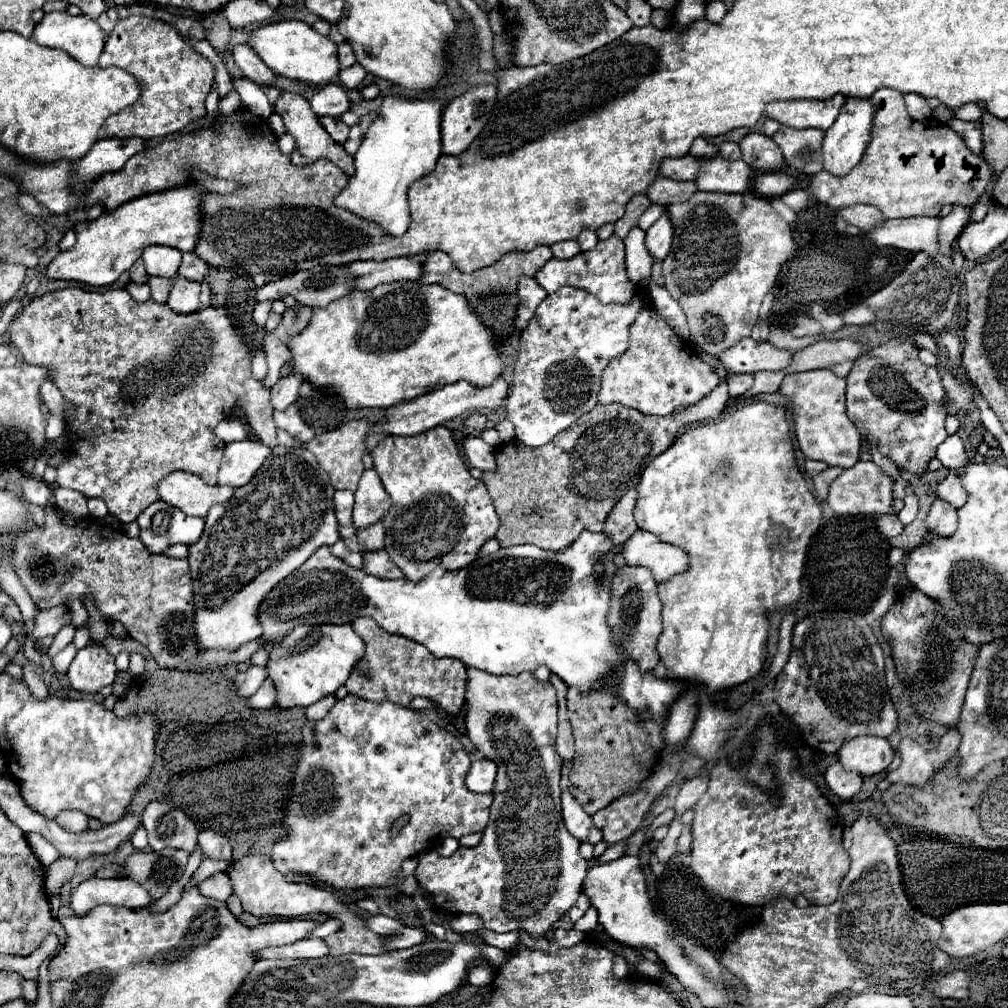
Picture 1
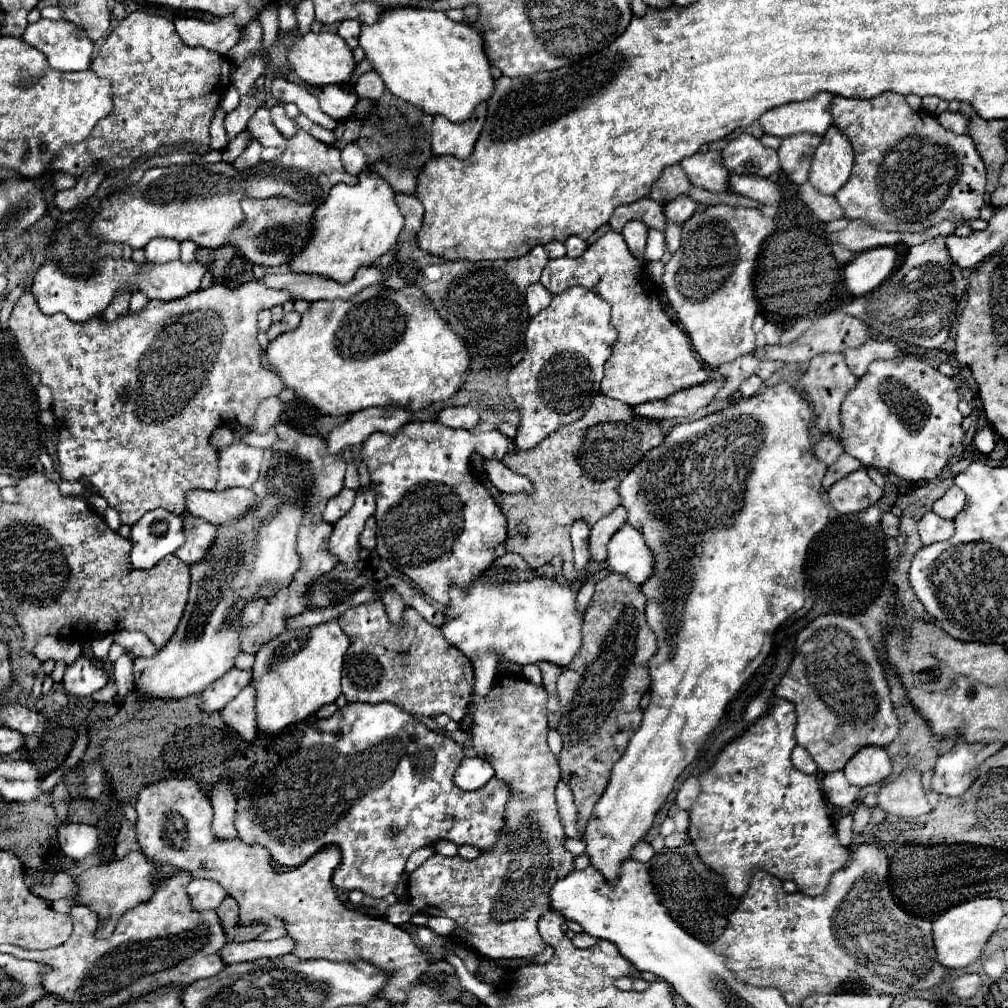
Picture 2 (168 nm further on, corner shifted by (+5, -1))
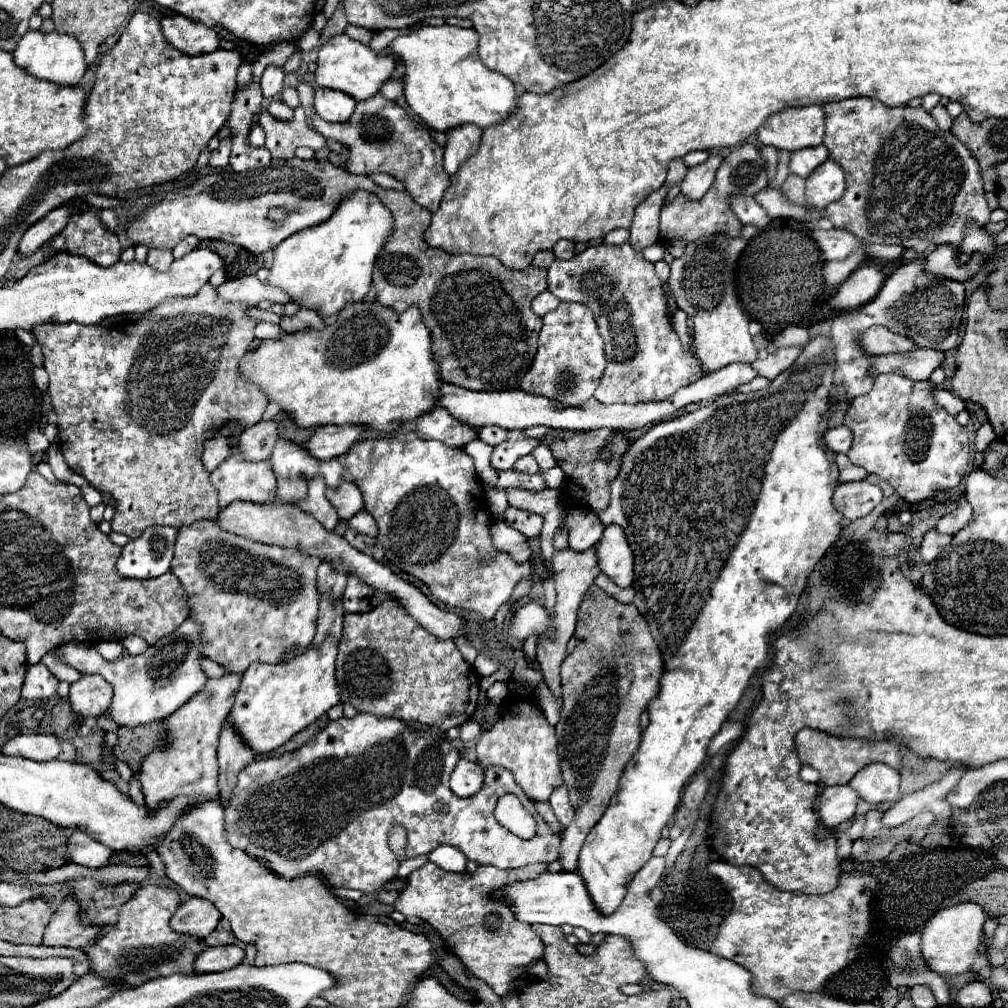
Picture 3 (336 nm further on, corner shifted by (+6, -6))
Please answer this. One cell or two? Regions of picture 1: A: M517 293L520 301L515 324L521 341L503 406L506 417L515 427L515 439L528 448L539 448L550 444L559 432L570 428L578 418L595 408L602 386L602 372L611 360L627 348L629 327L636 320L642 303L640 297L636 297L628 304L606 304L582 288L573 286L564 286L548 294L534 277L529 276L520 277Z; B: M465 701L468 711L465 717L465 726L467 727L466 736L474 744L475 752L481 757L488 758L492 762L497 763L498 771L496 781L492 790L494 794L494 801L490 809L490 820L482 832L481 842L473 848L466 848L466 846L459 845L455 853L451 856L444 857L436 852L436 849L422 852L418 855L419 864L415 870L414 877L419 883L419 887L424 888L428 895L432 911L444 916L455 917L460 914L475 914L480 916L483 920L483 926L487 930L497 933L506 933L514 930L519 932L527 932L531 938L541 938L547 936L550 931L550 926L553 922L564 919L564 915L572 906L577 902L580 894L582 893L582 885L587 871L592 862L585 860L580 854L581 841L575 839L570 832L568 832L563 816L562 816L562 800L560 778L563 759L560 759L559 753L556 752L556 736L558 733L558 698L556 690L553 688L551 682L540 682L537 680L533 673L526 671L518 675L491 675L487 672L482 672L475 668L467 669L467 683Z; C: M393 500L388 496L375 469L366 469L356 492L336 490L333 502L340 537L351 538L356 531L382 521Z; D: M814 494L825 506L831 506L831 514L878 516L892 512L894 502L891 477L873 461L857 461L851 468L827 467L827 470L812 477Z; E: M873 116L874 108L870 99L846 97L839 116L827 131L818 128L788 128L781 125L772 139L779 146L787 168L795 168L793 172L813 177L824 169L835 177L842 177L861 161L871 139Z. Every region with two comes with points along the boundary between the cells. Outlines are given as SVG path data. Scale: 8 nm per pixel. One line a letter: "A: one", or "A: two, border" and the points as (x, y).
A: two, border (548, 294), (538, 304), (528, 324), (520, 332)
B: one
C: two, border (354, 493), (351, 527), (355, 531)
D: two, border (844, 469), (830, 484), (824, 503)
E: two, border (824, 131), (822, 138), (823, 168)

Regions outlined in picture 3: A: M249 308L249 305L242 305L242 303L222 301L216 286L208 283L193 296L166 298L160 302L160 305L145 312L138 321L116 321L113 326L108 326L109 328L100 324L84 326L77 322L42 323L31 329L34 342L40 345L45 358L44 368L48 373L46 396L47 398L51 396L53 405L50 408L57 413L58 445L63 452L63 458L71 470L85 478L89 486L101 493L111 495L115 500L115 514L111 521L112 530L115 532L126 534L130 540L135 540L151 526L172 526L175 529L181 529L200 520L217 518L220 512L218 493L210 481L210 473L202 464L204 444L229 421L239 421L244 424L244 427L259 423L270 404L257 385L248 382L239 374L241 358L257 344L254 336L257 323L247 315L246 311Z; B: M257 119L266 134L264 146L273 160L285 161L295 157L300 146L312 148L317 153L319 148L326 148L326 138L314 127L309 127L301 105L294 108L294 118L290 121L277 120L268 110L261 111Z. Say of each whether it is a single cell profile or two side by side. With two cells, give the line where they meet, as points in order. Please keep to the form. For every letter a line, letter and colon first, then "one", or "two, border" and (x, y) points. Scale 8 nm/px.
A: one
B: one

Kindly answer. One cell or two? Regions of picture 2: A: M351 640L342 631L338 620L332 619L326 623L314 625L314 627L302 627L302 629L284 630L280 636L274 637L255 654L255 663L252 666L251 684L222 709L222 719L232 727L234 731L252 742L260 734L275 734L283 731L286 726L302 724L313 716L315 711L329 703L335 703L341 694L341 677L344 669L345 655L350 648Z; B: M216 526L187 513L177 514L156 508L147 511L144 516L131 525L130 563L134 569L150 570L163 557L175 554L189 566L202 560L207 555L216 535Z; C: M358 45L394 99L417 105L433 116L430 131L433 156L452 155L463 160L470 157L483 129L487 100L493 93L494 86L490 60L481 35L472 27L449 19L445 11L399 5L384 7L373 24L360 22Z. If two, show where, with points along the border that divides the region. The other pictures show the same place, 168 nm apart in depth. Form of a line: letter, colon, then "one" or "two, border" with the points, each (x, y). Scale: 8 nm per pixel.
A: two, border (251, 683), (255, 689), (254, 708), (258, 733)
B: two, border (185, 514), (185, 540), (175, 553)
C: two, border (486, 102), (482, 101), (468, 117), (461, 121), (452, 121), (441, 114), (433, 116)

